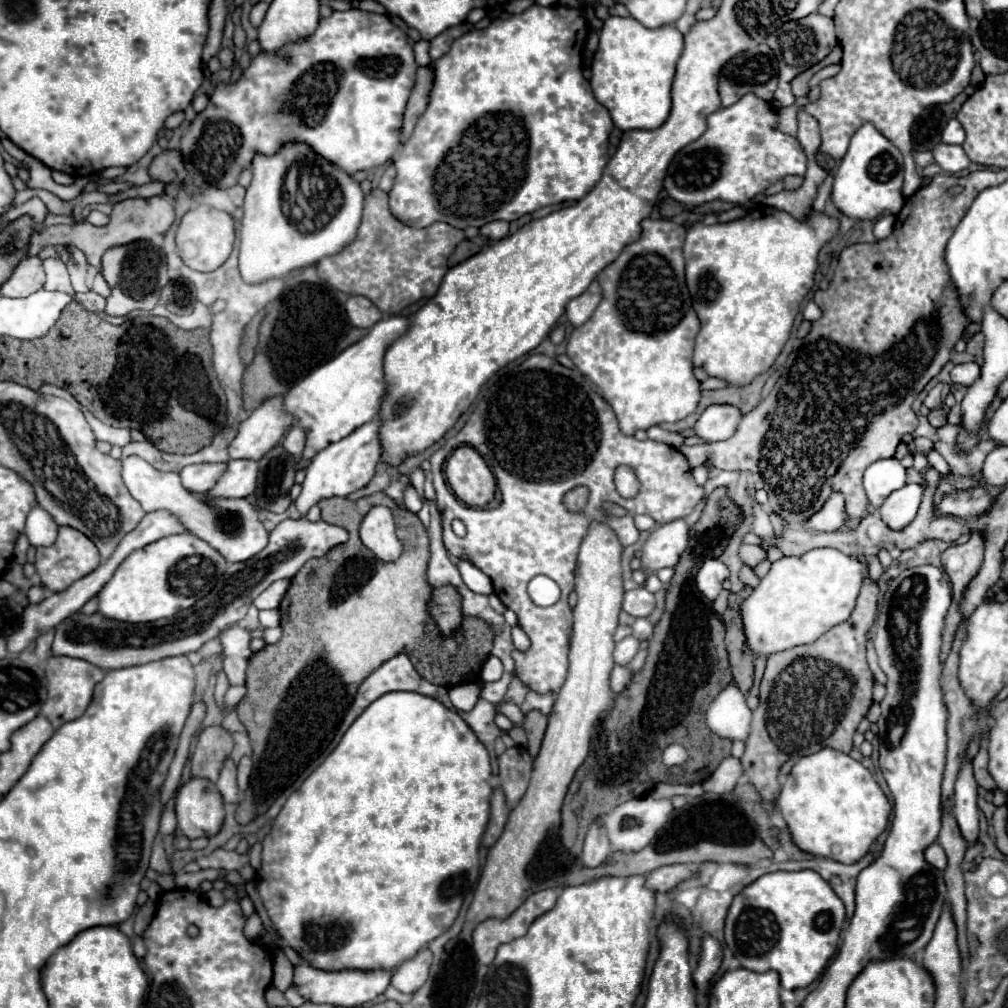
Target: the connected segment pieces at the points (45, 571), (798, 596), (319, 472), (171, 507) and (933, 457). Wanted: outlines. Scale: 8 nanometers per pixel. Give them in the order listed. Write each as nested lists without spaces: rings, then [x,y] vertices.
[[[60,526],[58,540],[54,542],[54,546],[38,548],[34,566],[36,566],[36,572],[40,568],[40,582],[46,590],[62,592],[62,590],[68,590],[78,578],[84,578],[86,574],[94,572],[100,566],[100,554],[94,542],[90,542],[90,538],[86,538],[82,532],[68,526]]]
[[[814,548],[802,556],[788,556],[774,562],[770,572],[740,606],[748,646],[756,656],[770,656],[818,640],[832,626],[850,618],[866,578],[868,562],[860,562],[836,548]]]
[[[370,420],[356,428],[350,436],[342,438],[340,442],[334,442],[320,450],[314,458],[310,468],[306,470],[306,480],[302,482],[302,492],[296,498],[296,508],[300,514],[306,514],[310,506],[314,506],[320,498],[332,498],[332,496],[348,496],[360,488],[364,488],[380,462],[382,456],[382,444],[380,444],[380,426],[382,420]]]
[[[138,456],[122,460],[122,478],[130,494],[142,504],[144,512],[168,510],[186,530],[216,548],[228,562],[244,562],[266,548],[268,530],[260,524],[258,510],[246,498],[210,498],[208,494],[190,494],[176,472],[160,472]]]
[[[930,450],[930,452],[926,454],[926,458],[928,458],[928,462],[932,464],[934,470],[938,470],[940,474],[950,474],[950,468],[948,468],[946,460],[944,460],[936,450]]]

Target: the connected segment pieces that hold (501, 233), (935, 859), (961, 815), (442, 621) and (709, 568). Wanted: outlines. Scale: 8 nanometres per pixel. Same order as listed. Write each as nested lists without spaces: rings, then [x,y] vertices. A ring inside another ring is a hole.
[[[496,220],[496,222],[490,222],[490,224],[482,226],[482,228],[480,228],[480,234],[486,236],[486,238],[490,238],[490,240],[500,240],[500,238],[508,236],[508,228],[510,228],[508,222]]]
[[[930,844],[924,852],[924,858],[928,864],[932,864],[934,868],[938,870],[944,870],[946,868],[946,852],[942,850],[940,844]]]
[[[968,760],[962,762],[958,780],[956,780],[956,794],[954,794],[954,806],[952,814],[958,822],[958,828],[962,830],[962,836],[966,838],[968,846],[978,842],[978,792],[976,792],[976,780],[972,776],[972,764]]]
[[[434,588],[430,600],[430,614],[434,616],[438,628],[450,636],[456,628],[460,628],[462,612],[460,612],[460,594],[454,588]]]
[[[718,558],[706,560],[696,576],[696,586],[708,600],[714,600],[720,594],[722,582],[728,578],[728,574],[728,566],[722,564]]]

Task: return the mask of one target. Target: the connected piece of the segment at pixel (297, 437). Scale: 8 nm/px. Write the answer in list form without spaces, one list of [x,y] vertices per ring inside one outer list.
[[[292,426],[280,446],[282,446],[284,450],[288,450],[292,456],[300,458],[300,456],[302,456],[302,450],[304,450],[304,446],[306,446],[306,430],[302,430],[300,426]]]

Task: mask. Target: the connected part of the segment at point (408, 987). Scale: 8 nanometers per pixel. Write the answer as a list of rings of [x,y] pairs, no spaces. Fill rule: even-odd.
[[[428,948],[420,950],[414,958],[402,962],[396,968],[396,972],[392,976],[392,986],[404,994],[416,992],[428,978],[430,962],[432,962],[432,952]]]

